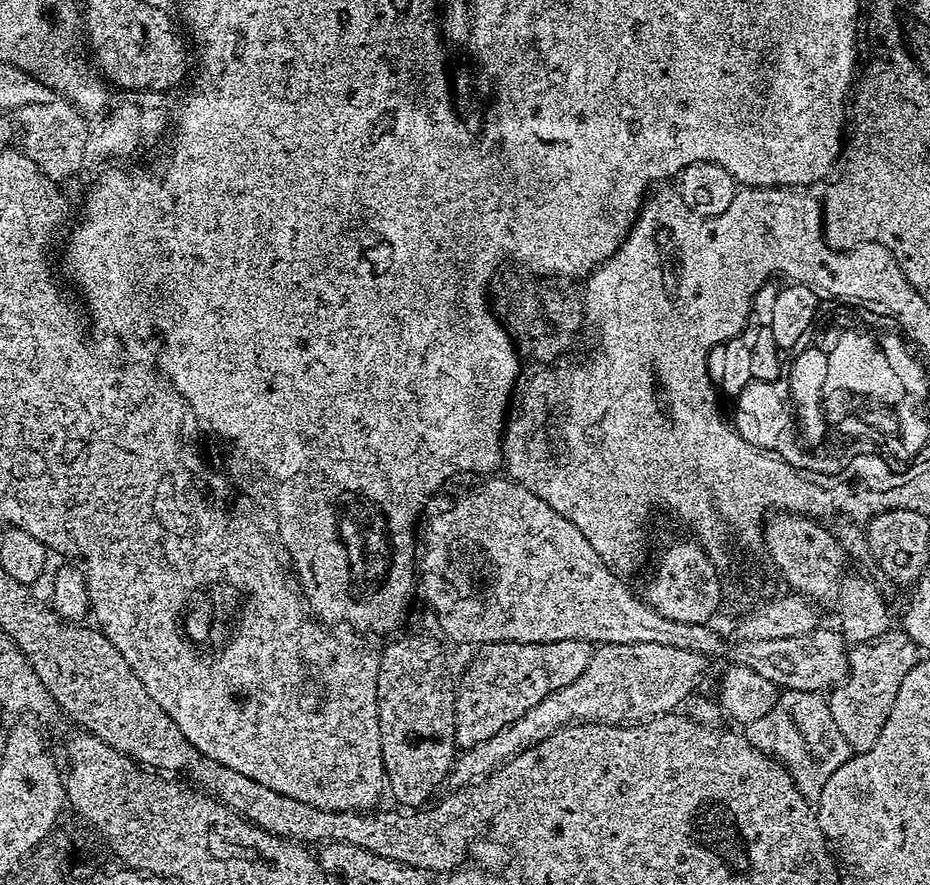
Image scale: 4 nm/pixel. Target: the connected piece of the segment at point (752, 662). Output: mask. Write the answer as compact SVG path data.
M802 635L797 640L782 637L760 644L760 648L752 648L752 652L748 652L748 668L768 678L780 690L795 689L798 684L796 676L800 676L799 683L809 692L819 693L843 685L849 673L849 653L828 640L812 639L811 635Z

